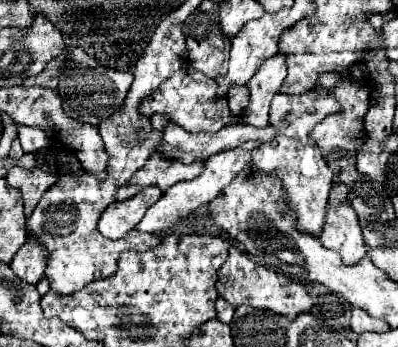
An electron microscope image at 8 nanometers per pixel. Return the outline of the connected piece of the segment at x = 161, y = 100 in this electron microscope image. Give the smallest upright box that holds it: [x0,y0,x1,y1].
[140,66,232,132]

